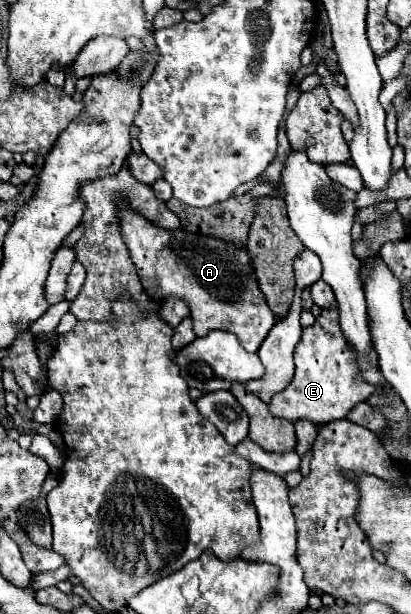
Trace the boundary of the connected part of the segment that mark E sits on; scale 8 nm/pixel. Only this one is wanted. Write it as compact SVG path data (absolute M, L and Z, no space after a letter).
M332 303L330 307L324 307L314 325L304 327L302 331L302 337L294 349L294 379L284 391L272 397L268 405L272 415L288 419L292 423L298 419L310 419L318 425L344 419L354 405L366 401L378 389L362 377L356 359L356 351L350 347L340 329L338 305Z

